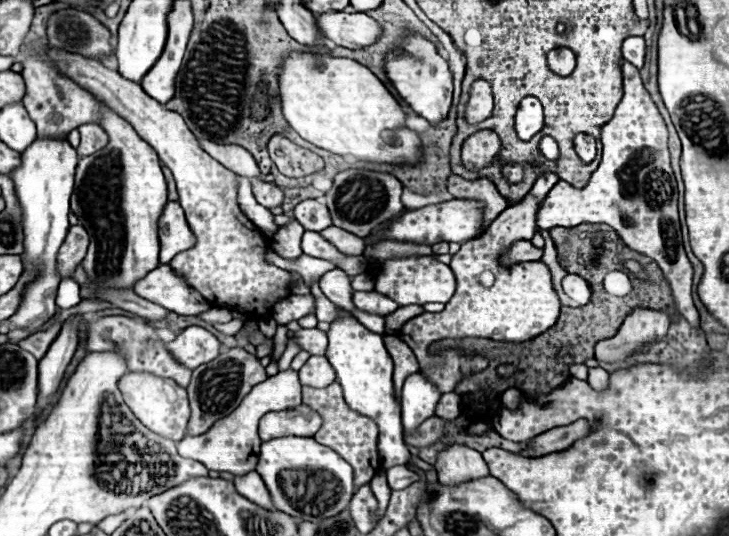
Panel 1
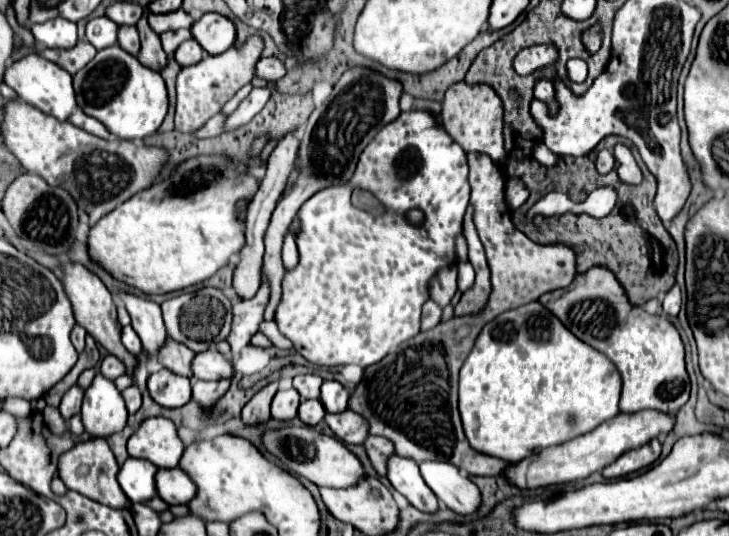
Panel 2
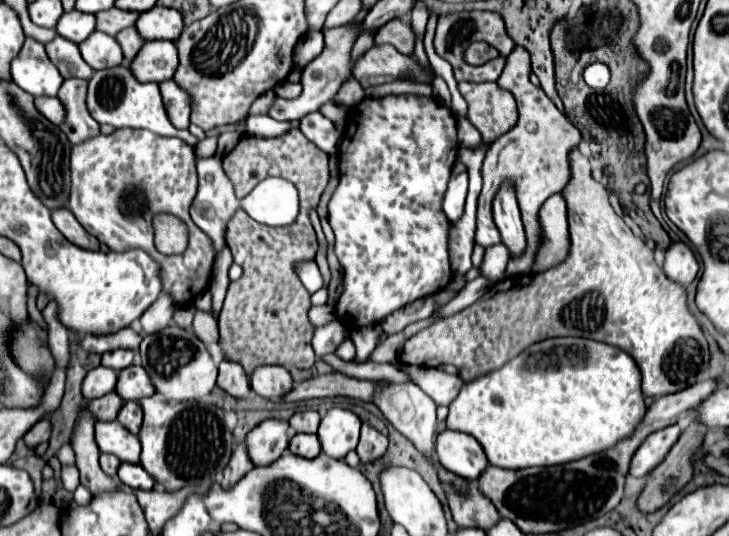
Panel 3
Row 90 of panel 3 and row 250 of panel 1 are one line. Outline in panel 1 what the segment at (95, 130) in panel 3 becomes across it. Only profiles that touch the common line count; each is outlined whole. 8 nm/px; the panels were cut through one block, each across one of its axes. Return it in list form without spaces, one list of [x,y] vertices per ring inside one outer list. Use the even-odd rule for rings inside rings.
[[[70,226],[68,236],[58,252],[58,274],[60,280],[68,280],[74,274],[74,268],[84,260],[88,248],[88,232],[82,226]]]

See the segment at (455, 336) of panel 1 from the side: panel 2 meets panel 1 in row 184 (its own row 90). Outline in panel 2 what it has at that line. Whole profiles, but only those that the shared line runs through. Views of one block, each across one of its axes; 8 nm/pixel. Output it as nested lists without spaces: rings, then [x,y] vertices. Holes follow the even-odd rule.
[[[546,78],[536,80],[536,84],[534,84],[534,96],[536,96],[538,100],[546,100],[550,113],[556,113],[556,110],[558,110],[558,103],[555,97],[554,86],[552,86],[550,80],[546,80]]]

